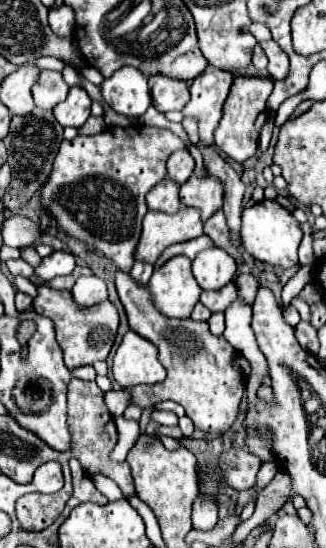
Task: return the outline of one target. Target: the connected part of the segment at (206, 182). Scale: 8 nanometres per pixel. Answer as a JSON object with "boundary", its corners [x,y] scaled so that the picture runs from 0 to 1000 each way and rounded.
{"boundary":[[[555,234],[555,255],[577,265],[577,274],[598,292],[598,308],[586,325],[555,336],[555,372],[598,376],[617,383],[617,398],[635,401],[684,372],[684,336],[660,321],[635,318],[617,277],[574,252],[574,241]]]}

